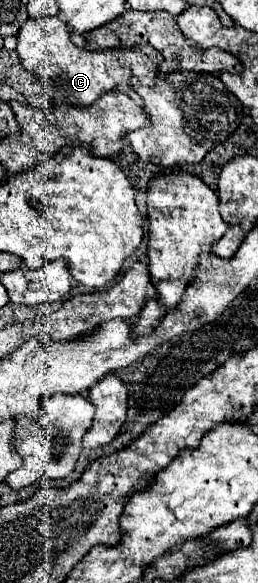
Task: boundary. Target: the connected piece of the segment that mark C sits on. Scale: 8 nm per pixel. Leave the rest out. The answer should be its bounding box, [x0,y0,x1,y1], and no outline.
[16,17,162,105]

